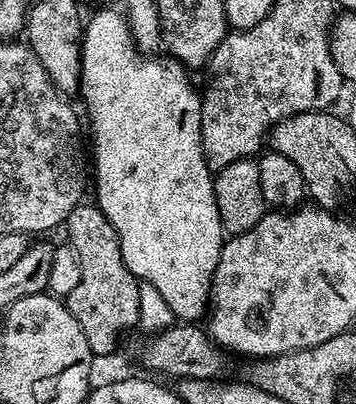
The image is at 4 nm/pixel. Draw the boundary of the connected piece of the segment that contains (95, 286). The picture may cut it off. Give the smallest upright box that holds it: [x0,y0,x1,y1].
[63,204,139,359]

